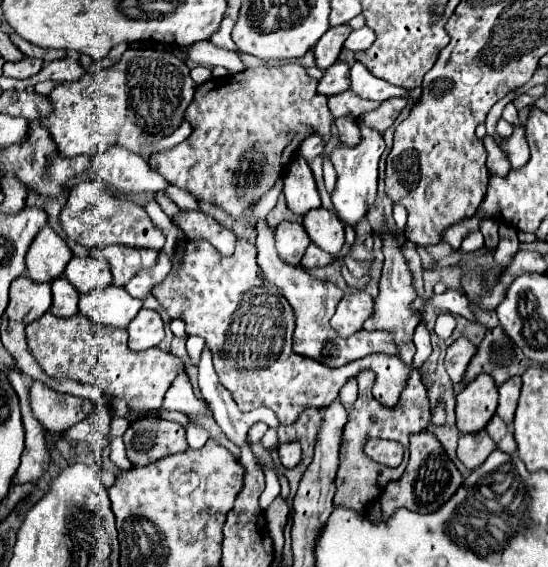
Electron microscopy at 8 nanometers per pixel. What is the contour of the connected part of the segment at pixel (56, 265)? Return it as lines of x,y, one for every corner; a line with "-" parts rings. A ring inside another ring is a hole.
45,225
27,251
27,273
37,283
53,281
63,275
63,269
71,257
73,255
67,243
49,225

